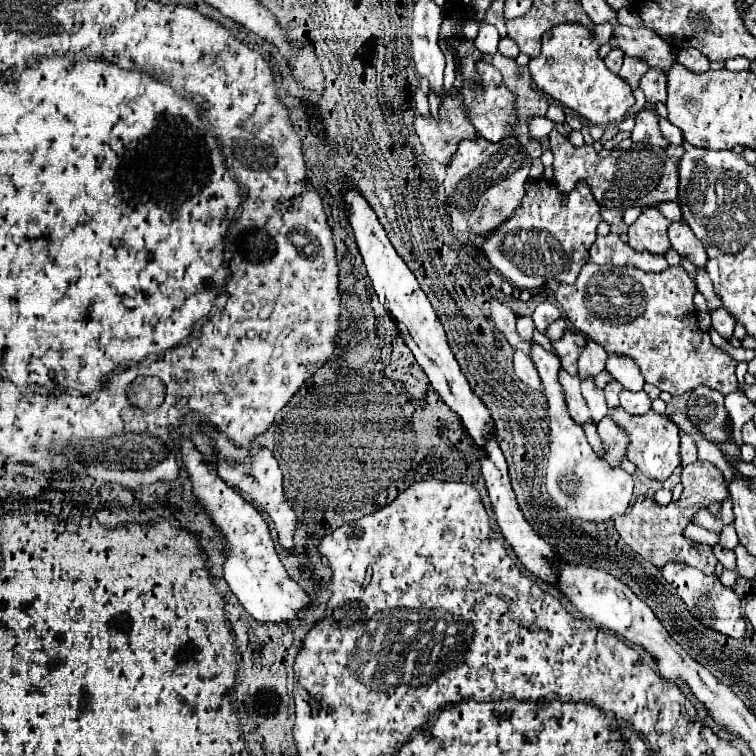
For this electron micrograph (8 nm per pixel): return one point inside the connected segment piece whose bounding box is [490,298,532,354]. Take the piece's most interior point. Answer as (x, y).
(502, 315)

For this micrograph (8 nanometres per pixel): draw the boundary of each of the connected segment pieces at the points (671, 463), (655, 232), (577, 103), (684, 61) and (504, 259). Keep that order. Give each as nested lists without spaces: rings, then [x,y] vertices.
[[[616,408],[610,412],[610,416],[616,420],[616,424],[620,424],[626,434],[630,436],[630,446],[628,446],[628,460],[632,464],[636,464],[636,468],[646,474],[652,480],[660,480],[664,482],[676,466],[680,466],[680,438],[678,432],[680,428],[668,420],[666,416],[660,416],[656,412],[648,412],[644,416],[632,416],[628,412],[624,412],[622,408]]]
[[[644,208],[638,220],[628,228],[628,246],[632,246],[636,252],[650,252],[666,256],[670,250],[668,242],[668,226],[670,220],[666,220],[658,208]]]
[[[564,24],[554,26],[542,38],[542,50],[536,58],[530,60],[528,68],[534,84],[540,92],[552,96],[558,104],[578,112],[590,124],[614,124],[624,120],[628,108],[634,104],[634,94],[618,74],[612,74],[604,60],[598,56],[602,44],[612,36],[612,24],[594,24],[592,30],[586,26]]]
[[[688,48],[684,52],[678,52],[678,62],[682,66],[686,66],[688,70],[700,74],[700,72],[706,72],[710,68],[710,60],[696,48]]]
[[[528,180],[526,182],[526,196],[522,202],[522,208],[516,210],[516,214],[506,220],[498,230],[494,230],[490,236],[482,238],[482,250],[490,264],[514,286],[520,290],[532,290],[544,286],[548,280],[572,284],[576,282],[580,268],[588,262],[588,250],[596,240],[596,226],[602,222],[600,218],[600,206],[592,198],[590,188],[580,182],[570,194],[562,196],[556,186],[548,180]]]

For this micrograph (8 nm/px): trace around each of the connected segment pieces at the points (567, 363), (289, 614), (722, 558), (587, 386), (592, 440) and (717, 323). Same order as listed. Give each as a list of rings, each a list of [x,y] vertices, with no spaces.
[[[566,330],[564,336],[562,336],[562,340],[552,342],[552,346],[554,346],[554,350],[558,352],[558,356],[560,356],[560,360],[562,360],[562,368],[564,368],[568,374],[576,376],[576,374],[578,374],[578,356],[580,356],[580,352],[582,352],[584,346],[586,346],[584,334]]]
[[[182,440],[182,454],[184,454],[184,466],[192,478],[194,494],[198,502],[206,508],[206,512],[212,516],[214,526],[224,536],[224,544],[228,548],[226,562],[224,562],[224,580],[228,582],[230,590],[236,594],[244,610],[256,618],[258,622],[272,622],[272,624],[290,624],[298,618],[298,612],[304,608],[310,608],[308,594],[286,574],[266,520],[262,514],[248,504],[236,490],[232,490],[214,470],[212,464],[204,462],[200,452],[194,448],[190,440]]]
[[[716,544],[713,548],[714,555],[717,560],[728,570],[736,569],[736,556],[734,551],[724,549],[720,544]]]
[[[586,376],[586,378],[580,382],[580,386],[582,386],[582,396],[586,398],[588,408],[590,408],[590,412],[592,412],[592,418],[594,418],[596,422],[602,420],[602,418],[608,414],[604,392],[602,392],[600,388],[596,388],[592,376]]]
[[[592,423],[585,424],[583,429],[586,434],[586,438],[591,445],[594,453],[599,457],[602,458],[603,454],[605,453],[605,449],[602,445],[601,439],[598,435],[596,425]]]
[[[720,308],[720,310],[712,312],[712,328],[714,328],[724,340],[730,340],[730,338],[732,338],[734,326],[736,326],[736,320],[732,318],[732,314],[728,314],[728,310]]]

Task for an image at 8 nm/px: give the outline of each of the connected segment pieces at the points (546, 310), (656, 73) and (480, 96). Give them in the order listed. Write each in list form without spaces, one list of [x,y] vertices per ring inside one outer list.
[[[542,302],[542,304],[536,306],[532,318],[534,318],[536,330],[542,332],[542,334],[546,334],[548,326],[550,326],[554,320],[560,318],[560,310],[558,310],[554,304],[550,304],[550,302]]]
[[[648,70],[640,80],[640,90],[644,92],[648,106],[666,102],[666,74],[662,70]]]
[[[478,62],[476,64],[478,74],[482,76],[480,84],[466,84],[462,94],[464,94],[464,102],[468,106],[468,116],[472,116],[474,126],[478,128],[480,136],[486,138],[488,142],[500,142],[508,136],[518,136],[512,126],[516,124],[516,96],[504,86],[502,82],[502,74],[490,66],[488,62]]]

